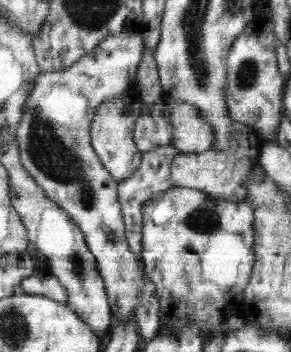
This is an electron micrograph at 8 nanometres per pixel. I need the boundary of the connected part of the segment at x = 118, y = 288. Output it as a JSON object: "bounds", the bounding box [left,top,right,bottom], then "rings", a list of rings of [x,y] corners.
{"bounds":[16,30,144,323],"rings":[[[139,30],[113,34],[107,36],[85,57],[66,67],[66,70],[40,73],[34,82],[34,90],[30,92],[26,100],[26,108],[24,108],[24,114],[16,132],[24,170],[36,181],[44,194],[63,212],[66,212],[71,221],[84,233],[86,245],[98,263],[98,273],[104,279],[104,287],[106,287],[106,295],[108,295],[108,303],[110,303],[110,311],[112,311],[115,323],[134,320],[133,314],[139,305],[139,290],[143,285],[144,265],[142,265],[142,260],[129,251],[125,222],[118,200],[118,183],[104,168],[100,157],[91,146],[91,122],[98,106],[123,95],[134,93],[138,66],[142,60],[144,48],[144,37]]]}

